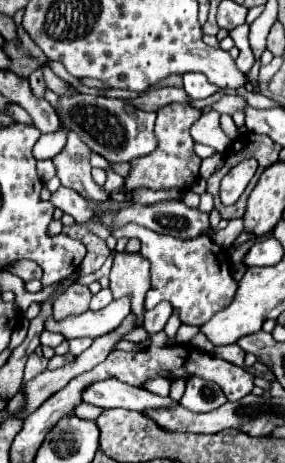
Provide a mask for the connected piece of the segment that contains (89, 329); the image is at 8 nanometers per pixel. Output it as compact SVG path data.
M122 296L120 300L112 300L106 308L102 310L88 310L80 316L70 316L68 320L56 322L52 316L46 320L46 330L50 332L60 332L68 340L88 336L96 338L106 332L112 332L114 328L120 326L120 322L130 314L130 296Z

